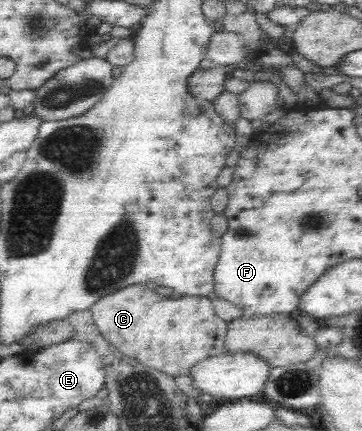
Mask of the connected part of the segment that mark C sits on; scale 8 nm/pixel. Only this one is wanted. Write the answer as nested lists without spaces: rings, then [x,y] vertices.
[[[132,284],[102,296],[88,309],[96,329],[117,350],[125,356],[137,359],[141,364],[160,370],[173,378],[187,376],[195,364],[225,352],[224,340],[229,323],[215,314],[213,303],[208,296],[183,295],[181,298],[171,298],[170,296],[163,298],[157,292],[149,290],[146,284]]]

